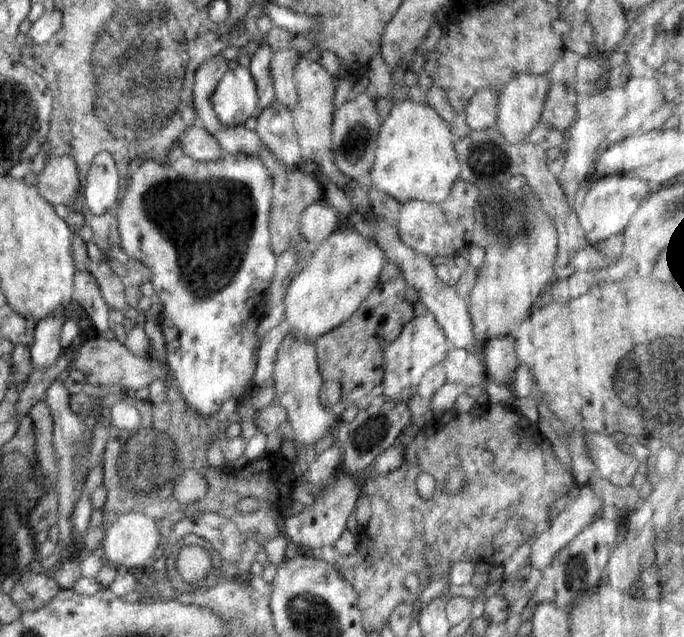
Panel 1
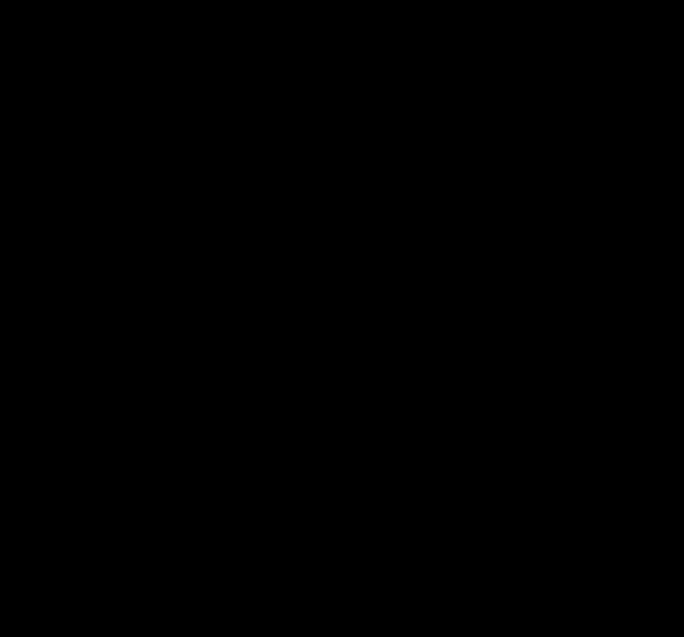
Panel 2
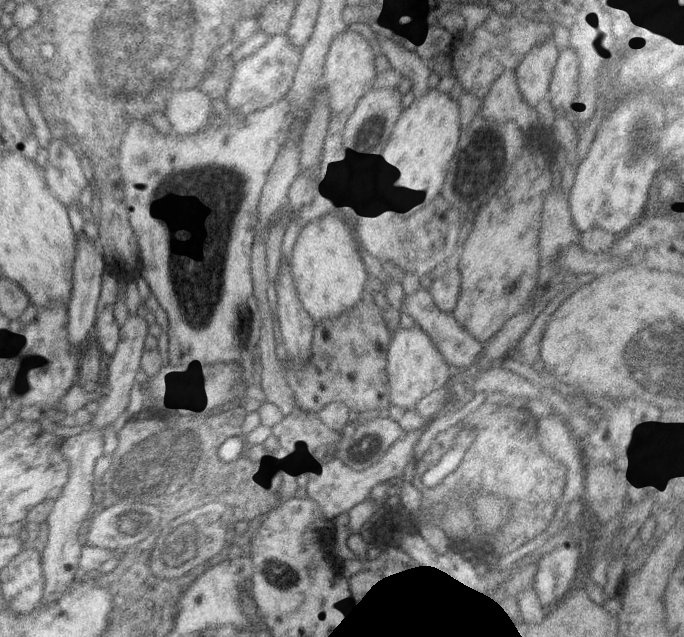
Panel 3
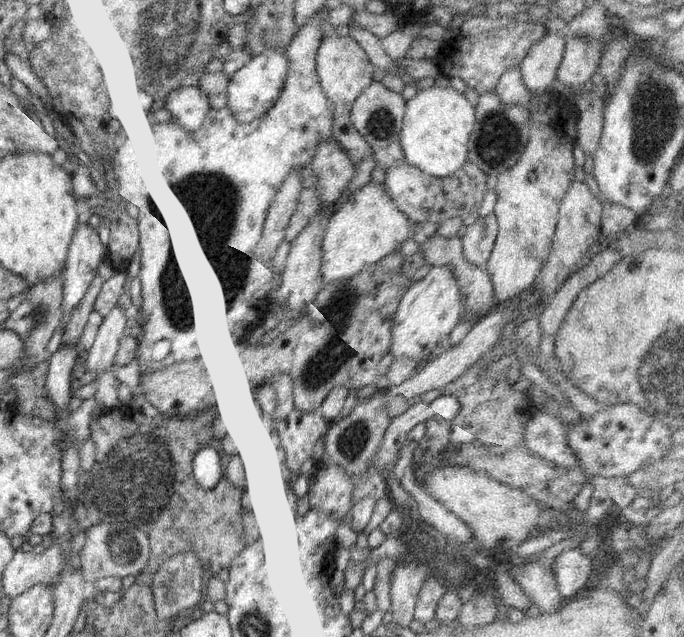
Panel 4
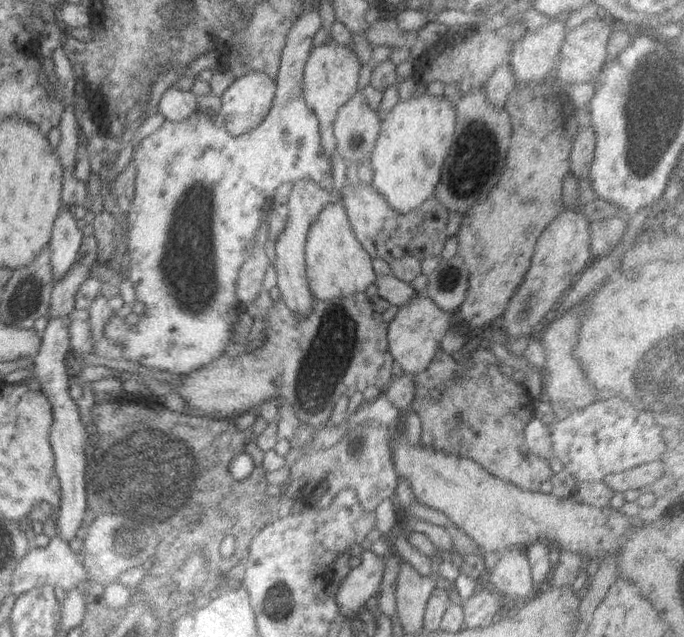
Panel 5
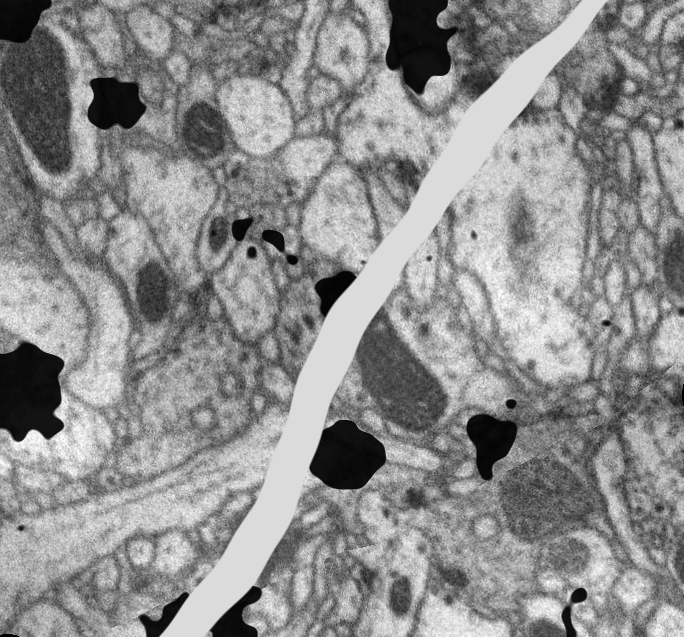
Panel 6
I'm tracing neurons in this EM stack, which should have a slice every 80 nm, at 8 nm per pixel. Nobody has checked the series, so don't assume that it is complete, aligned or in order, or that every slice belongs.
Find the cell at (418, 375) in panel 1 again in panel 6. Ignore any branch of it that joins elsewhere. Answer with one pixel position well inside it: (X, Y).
(250, 304)

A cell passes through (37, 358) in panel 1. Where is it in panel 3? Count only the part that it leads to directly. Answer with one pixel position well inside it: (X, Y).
(89, 266)

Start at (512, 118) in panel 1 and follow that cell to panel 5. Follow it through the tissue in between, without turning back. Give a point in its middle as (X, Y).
(534, 59)

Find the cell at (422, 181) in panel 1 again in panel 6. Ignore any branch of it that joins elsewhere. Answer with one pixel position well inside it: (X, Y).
(259, 119)

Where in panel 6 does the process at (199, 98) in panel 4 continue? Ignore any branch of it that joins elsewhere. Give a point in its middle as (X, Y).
(543, 93)

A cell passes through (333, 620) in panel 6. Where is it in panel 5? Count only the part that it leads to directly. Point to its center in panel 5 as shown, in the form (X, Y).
(362, 583)

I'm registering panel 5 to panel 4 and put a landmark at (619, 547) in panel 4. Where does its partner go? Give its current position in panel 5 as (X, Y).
(580, 535)

